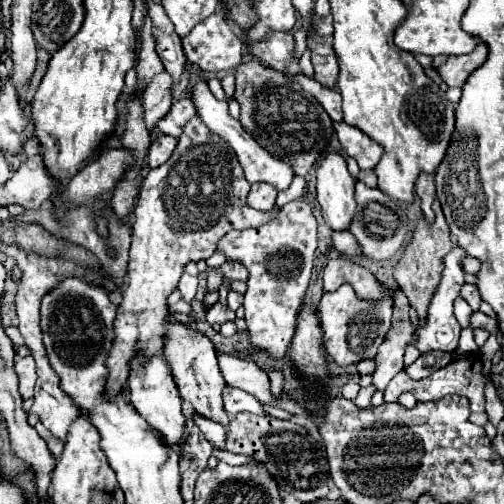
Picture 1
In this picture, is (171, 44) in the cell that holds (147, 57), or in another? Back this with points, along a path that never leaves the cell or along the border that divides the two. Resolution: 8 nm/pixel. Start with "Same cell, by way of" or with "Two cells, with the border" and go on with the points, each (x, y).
Two cells, with the border (149, 10), (152, 23), (154, 24), (153, 34), (156, 42), (156, 51), (164, 64), (165, 72)

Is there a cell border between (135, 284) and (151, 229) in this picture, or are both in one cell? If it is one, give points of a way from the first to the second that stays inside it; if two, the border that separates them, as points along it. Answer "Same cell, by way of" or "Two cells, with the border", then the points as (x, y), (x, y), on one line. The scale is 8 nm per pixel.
Same cell, by way of (150, 272)

